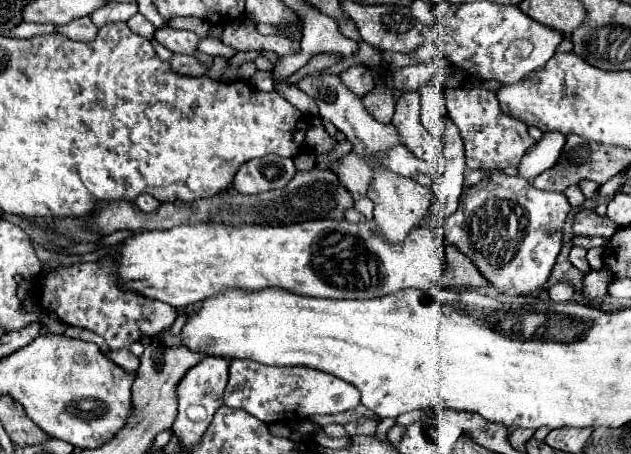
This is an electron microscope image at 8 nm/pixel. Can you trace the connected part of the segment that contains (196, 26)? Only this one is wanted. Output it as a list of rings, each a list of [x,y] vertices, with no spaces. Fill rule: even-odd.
[[[186,17],[172,19],[172,21],[168,21],[168,23],[166,23],[166,27],[192,31],[201,38],[207,37],[208,29],[210,29],[210,25],[208,25],[206,21],[202,21],[202,19],[194,19],[194,17],[190,17],[190,19],[186,19]]]

